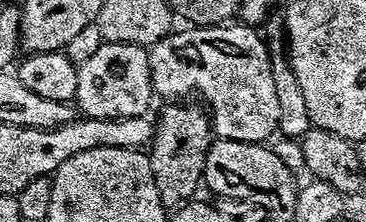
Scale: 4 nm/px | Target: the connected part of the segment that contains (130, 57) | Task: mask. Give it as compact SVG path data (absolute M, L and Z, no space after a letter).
M107 45L88 59L88 63L78 66L78 96L76 104L83 114L92 121L115 121L116 119L136 119L145 117L151 111L150 104L156 101L149 52L141 45Z

